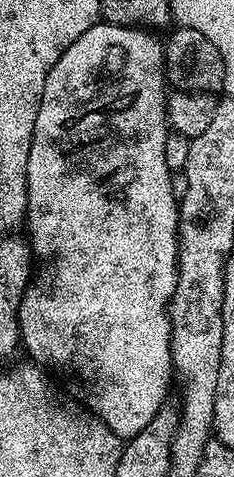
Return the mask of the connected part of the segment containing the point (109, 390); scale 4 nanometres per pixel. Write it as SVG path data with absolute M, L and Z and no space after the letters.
M99 21L94 27L87 29L87 33L83 33L83 37L79 37L79 41L75 41L71 49L67 49L63 57L59 57L59 61L55 61L51 73L47 73L47 85L43 85L43 97L39 113L35 117L31 153L27 157L27 242L32 254L41 258L41 264L38 267L36 264L19 305L17 324L21 326L20 346L29 350L29 355L35 362L42 363L53 371L74 375L89 390L83 400L84 406L123 441L139 434L153 420L157 410L166 406L165 394L169 391L172 370L167 306L177 284L179 199L175 191L173 195L174 176L167 169L167 161L163 161L163 145L167 134L165 52L162 44L159 41L157 44L153 35L156 34L145 29L118 27L108 21Z

